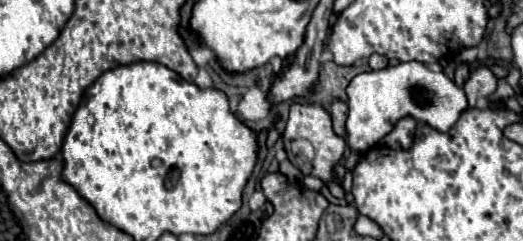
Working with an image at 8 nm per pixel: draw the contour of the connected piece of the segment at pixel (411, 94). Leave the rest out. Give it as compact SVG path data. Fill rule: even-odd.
M417 61L361 73L349 83L347 95L349 95L347 101L349 115L345 123L347 129L345 141L349 149L355 153L373 147L405 115L411 115L417 121L427 123L437 131L449 131L459 119L459 115L467 109L467 97L461 87L457 87L445 73L429 71L423 63Z

